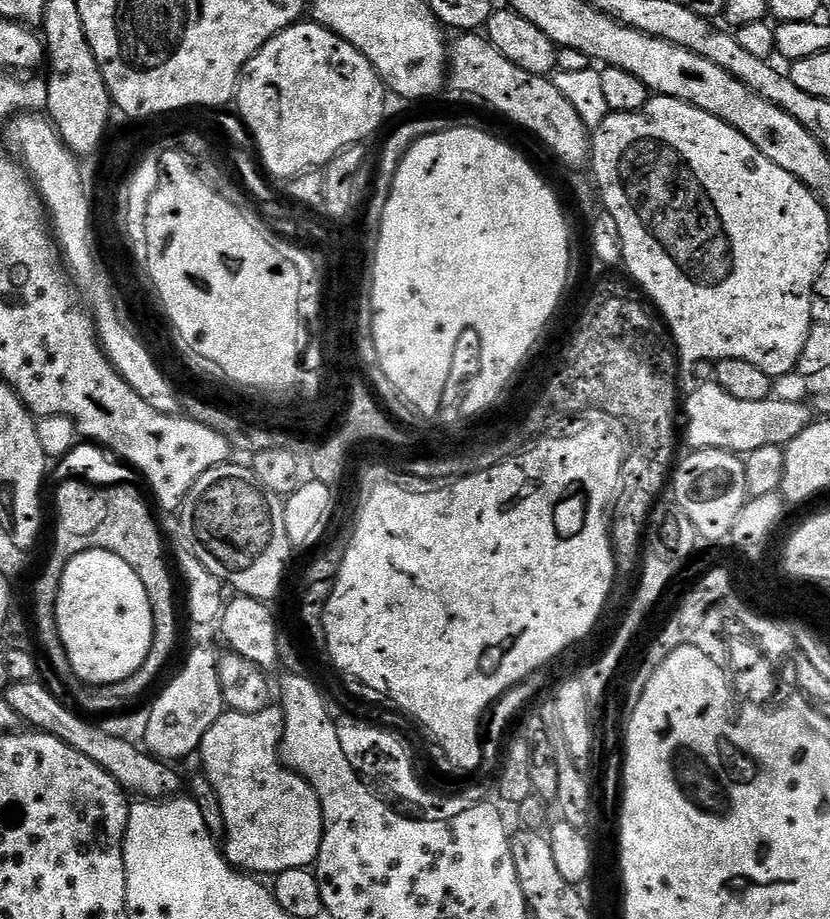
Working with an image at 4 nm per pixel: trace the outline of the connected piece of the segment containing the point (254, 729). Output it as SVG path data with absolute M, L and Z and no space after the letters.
M269 706L260 713L225 711L223 716L206 730L198 749L198 757L204 763L203 775L207 776L222 806L225 818L226 842L222 851L233 869L244 874L272 872L279 874L295 868L311 869L316 863L322 838L324 819L318 794L291 768L284 765L280 745L284 738L284 710Z

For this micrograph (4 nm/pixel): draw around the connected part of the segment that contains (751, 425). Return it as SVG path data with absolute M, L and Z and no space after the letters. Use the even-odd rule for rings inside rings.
M700 384L688 396L688 405L683 405L682 412L688 415L688 448L695 450L726 450L737 454L747 454L762 450L762 446L786 446L802 430L814 423L814 412L811 407L799 404L796 400L743 400L732 392L727 392L720 384Z

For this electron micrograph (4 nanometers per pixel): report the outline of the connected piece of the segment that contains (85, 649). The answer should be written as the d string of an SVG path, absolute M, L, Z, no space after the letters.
M91 548L73 556L58 590L56 629L79 683L104 688L130 678L146 662L155 637L150 598L142 578L118 554L106 550Z

